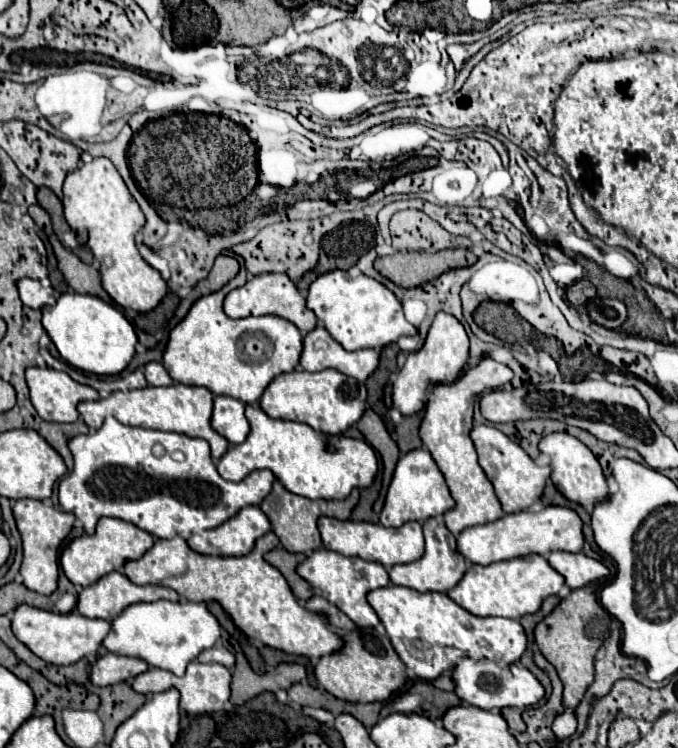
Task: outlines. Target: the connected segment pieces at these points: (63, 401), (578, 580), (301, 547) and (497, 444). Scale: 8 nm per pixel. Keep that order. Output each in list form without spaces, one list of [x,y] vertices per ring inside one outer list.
[[[28,368],[26,382],[38,416],[48,422],[76,422],[78,402],[98,400],[98,392],[52,368]]]
[[[552,552],[548,562],[556,572],[560,572],[564,576],[566,586],[570,590],[582,588],[582,586],[586,586],[590,582],[596,582],[596,580],[610,574],[608,568],[602,562],[598,562],[594,558],[588,558],[582,552],[578,552],[578,554]]]
[[[278,480],[274,482],[272,492],[264,498],[264,502],[260,504],[260,508],[266,512],[266,516],[272,522],[272,530],[276,532],[276,536],[280,538],[280,542],[284,544],[284,548],[288,552],[302,552],[302,554],[312,554],[314,550],[318,550],[322,546],[320,540],[320,532],[316,528],[316,522],[320,516],[332,516],[338,520],[348,520],[354,506],[358,504],[358,490],[354,490],[346,500],[308,500],[302,496],[294,496],[290,494]]]
[[[474,424],[474,430],[470,432],[470,436],[478,450],[478,462],[480,462],[482,470],[486,472],[488,480],[492,482],[496,496],[502,504],[502,510],[506,514],[512,514],[512,512],[522,512],[522,510],[530,508],[544,492],[546,480],[552,472],[550,466],[538,466],[514,440],[510,440],[498,428]]]

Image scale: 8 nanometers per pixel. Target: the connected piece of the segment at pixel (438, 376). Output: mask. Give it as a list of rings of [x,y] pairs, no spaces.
[[[438,312],[424,346],[406,358],[398,378],[394,380],[394,392],[392,392],[394,406],[404,416],[420,412],[426,406],[428,390],[432,384],[450,384],[458,378],[458,374],[462,372],[462,368],[468,360],[468,348],[470,348],[470,340],[464,330],[464,324],[452,314]]]

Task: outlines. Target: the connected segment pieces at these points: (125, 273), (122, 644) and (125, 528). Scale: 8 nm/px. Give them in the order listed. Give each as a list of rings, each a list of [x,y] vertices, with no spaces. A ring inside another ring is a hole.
[[[94,158],[90,164],[82,164],[78,170],[70,172],[64,182],[64,214],[72,230],[88,230],[86,248],[92,250],[94,258],[100,262],[102,286],[110,298],[122,306],[136,312],[150,312],[166,296],[166,282],[160,272],[152,268],[140,256],[134,236],[144,228],[146,216],[138,208],[134,196],[126,188],[122,176],[108,158]]]
[[[140,602],[128,606],[120,616],[112,620],[112,630],[104,638],[104,648],[114,654],[142,658],[154,668],[182,676],[186,666],[196,660],[202,650],[212,648],[220,640],[220,632],[222,626],[208,610],[206,602]]]
[[[100,518],[96,534],[92,536],[84,534],[72,540],[64,548],[60,556],[60,566],[72,584],[90,586],[94,584],[94,580],[100,580],[102,576],[106,576],[106,572],[122,570],[128,560],[138,560],[146,550],[152,548],[152,544],[154,544],[154,536],[150,536],[148,532],[142,532],[130,522],[114,520],[114,518]]]

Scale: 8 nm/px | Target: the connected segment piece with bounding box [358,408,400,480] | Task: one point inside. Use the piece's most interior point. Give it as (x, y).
(371, 425)

